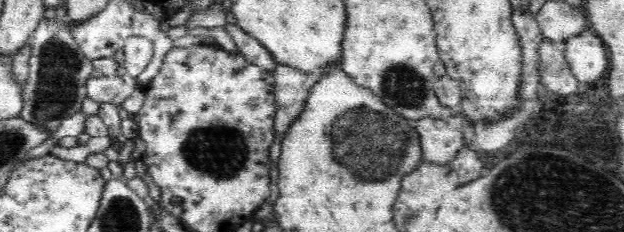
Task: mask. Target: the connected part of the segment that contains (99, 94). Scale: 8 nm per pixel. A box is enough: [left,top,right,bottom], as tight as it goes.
[88,73,137,109]

